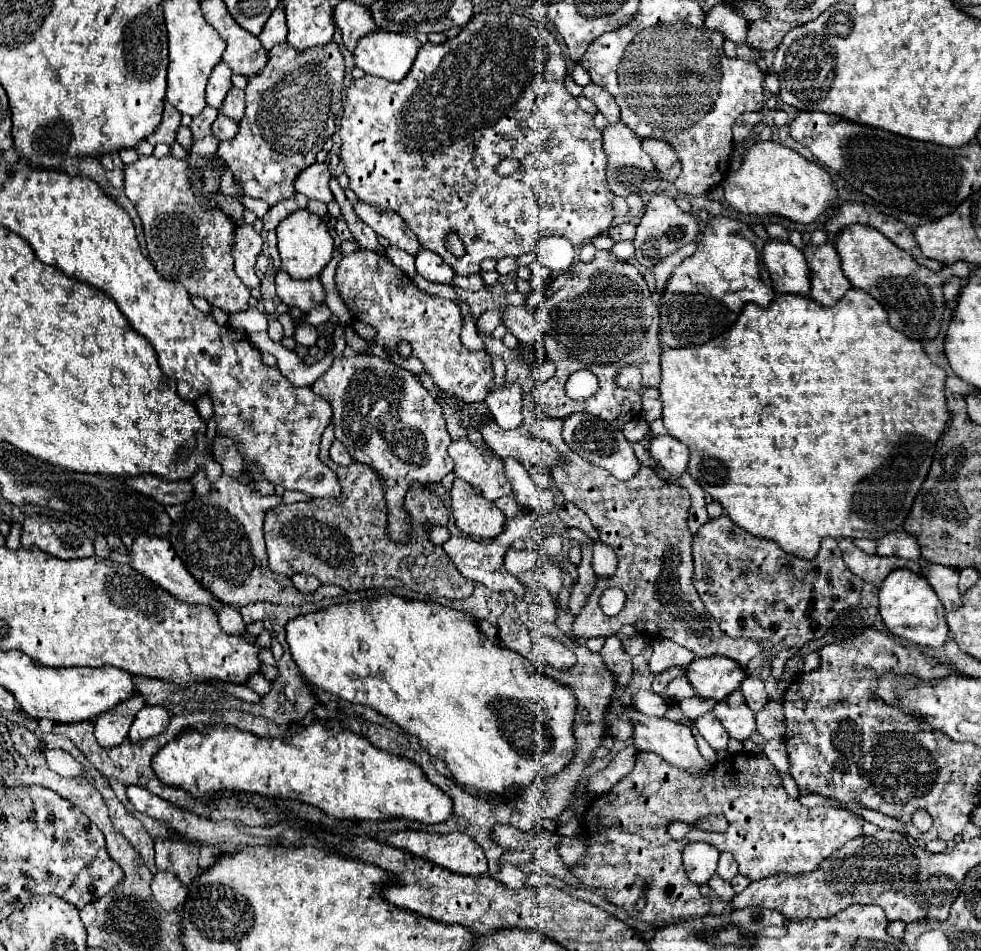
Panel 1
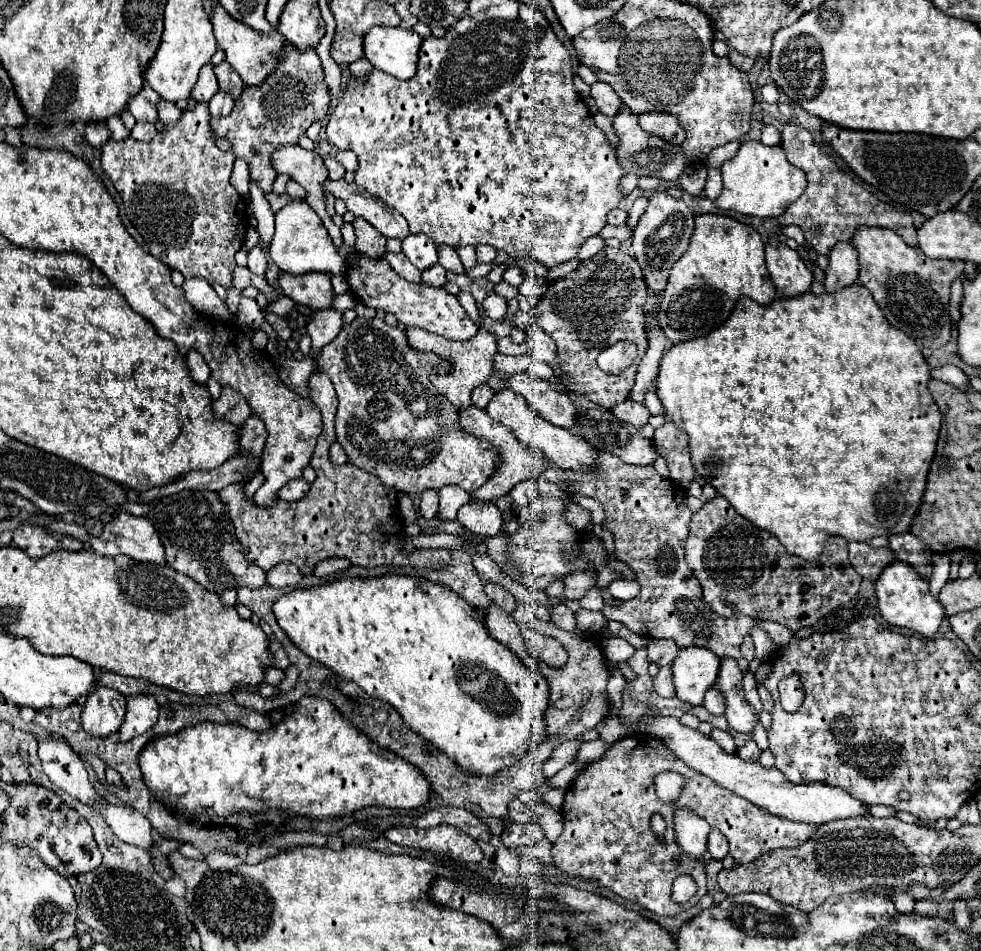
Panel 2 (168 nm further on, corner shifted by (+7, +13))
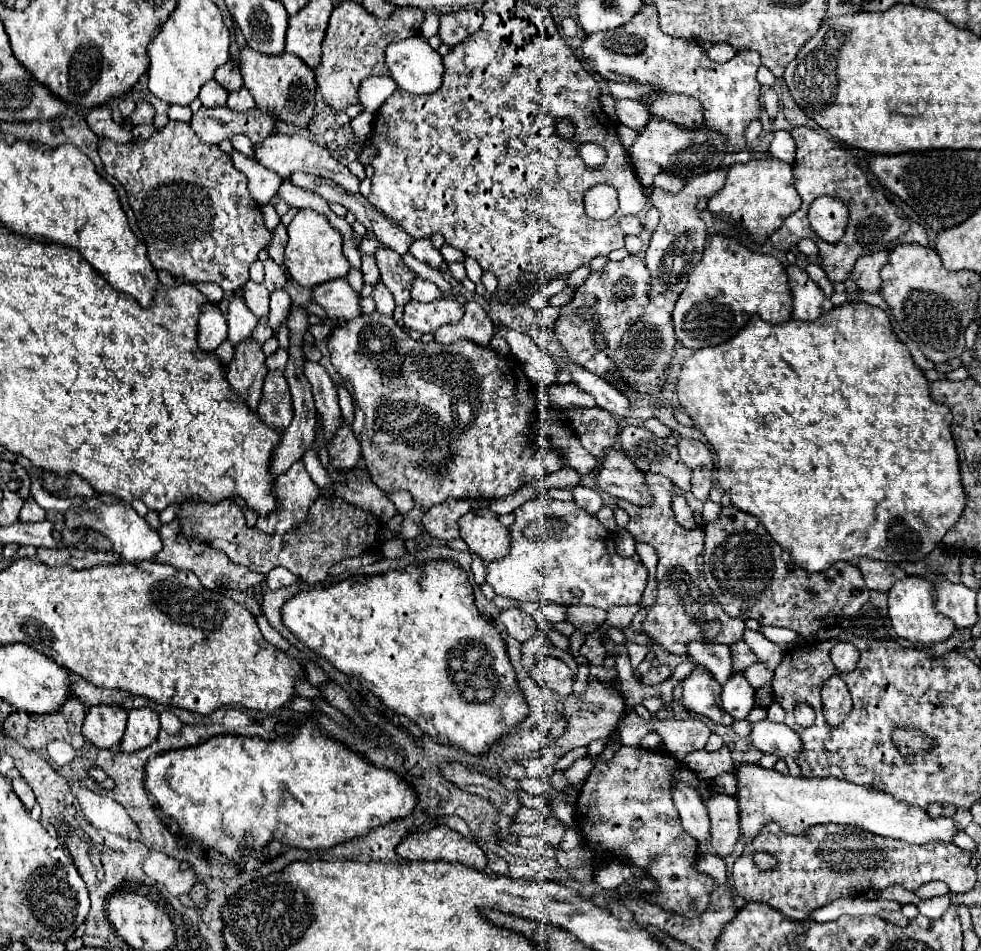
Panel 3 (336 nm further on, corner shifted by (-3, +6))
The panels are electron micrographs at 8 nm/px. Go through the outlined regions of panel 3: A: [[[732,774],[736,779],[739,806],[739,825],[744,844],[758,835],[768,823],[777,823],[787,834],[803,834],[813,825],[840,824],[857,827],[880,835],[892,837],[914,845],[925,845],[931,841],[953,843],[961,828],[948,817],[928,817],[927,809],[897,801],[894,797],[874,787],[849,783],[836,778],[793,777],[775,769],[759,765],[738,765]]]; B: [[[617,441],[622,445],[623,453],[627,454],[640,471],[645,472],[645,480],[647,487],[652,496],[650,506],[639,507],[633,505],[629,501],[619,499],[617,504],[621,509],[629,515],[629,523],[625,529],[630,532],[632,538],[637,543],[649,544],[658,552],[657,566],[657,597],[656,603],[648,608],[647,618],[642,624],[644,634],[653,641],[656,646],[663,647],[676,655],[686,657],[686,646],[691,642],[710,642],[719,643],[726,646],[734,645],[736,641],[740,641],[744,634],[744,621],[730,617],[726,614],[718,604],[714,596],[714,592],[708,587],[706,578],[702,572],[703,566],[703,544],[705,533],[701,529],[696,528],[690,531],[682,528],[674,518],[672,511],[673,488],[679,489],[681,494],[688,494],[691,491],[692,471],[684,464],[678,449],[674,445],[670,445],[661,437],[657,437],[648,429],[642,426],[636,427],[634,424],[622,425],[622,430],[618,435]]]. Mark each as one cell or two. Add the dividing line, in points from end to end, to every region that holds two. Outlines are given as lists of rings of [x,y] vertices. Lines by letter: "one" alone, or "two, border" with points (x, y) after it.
A: one
B: two, border (645, 472), (650, 471), (662, 474), (675, 487)

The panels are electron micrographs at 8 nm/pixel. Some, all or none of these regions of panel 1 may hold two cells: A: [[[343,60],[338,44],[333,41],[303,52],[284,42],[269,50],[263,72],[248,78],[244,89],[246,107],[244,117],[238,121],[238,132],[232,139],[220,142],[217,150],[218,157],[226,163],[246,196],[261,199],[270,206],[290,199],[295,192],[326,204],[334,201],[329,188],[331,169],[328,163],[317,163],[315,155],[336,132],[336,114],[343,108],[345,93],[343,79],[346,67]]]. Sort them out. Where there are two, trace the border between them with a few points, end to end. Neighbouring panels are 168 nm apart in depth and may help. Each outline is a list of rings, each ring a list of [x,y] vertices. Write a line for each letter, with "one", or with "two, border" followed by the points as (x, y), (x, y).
A: two, border (315, 162), (303, 168), (296, 175), (293, 182), (295, 191)

